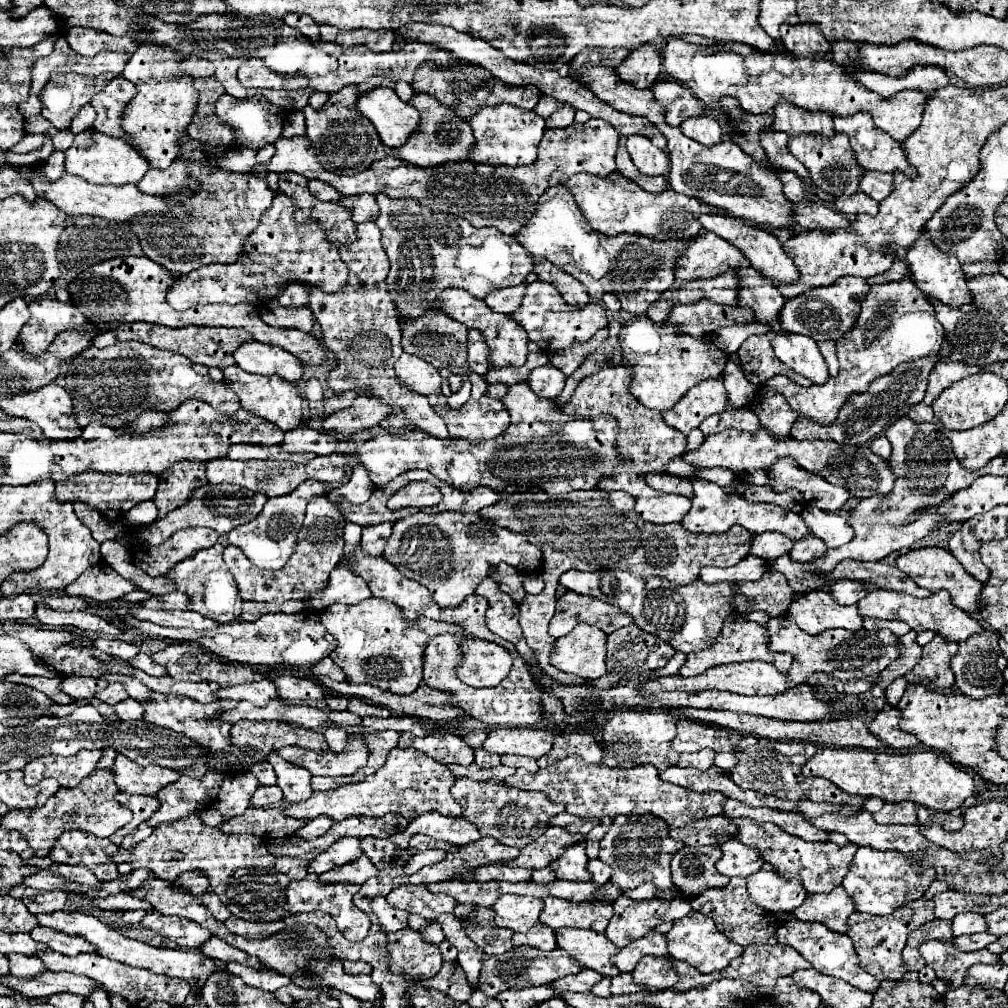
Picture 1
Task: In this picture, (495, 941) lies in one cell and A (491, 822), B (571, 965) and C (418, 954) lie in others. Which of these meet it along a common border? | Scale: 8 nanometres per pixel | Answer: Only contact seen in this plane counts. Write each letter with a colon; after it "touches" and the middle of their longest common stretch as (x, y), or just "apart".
A: apart
B: touches (501, 953)
C: apart

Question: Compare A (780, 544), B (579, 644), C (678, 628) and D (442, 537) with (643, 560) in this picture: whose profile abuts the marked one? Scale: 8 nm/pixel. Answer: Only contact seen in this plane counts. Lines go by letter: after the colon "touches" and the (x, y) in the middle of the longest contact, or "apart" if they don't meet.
A: touches (751, 544)
B: touches (558, 668)
C: touches (654, 575)
D: touches (517, 532)

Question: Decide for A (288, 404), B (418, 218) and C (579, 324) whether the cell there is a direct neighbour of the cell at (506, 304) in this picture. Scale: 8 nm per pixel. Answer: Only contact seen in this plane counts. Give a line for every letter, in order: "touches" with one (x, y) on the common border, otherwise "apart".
A: apart
B: touches (500, 288)
C: touches (520, 302)

